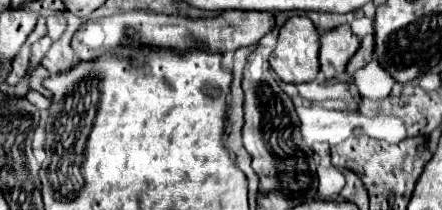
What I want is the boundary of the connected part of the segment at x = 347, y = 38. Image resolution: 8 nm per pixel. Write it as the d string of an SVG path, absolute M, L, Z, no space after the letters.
M341 24L325 34L321 34L321 72L325 78L339 78L345 70L347 60L359 48L359 38L353 34L349 24Z

